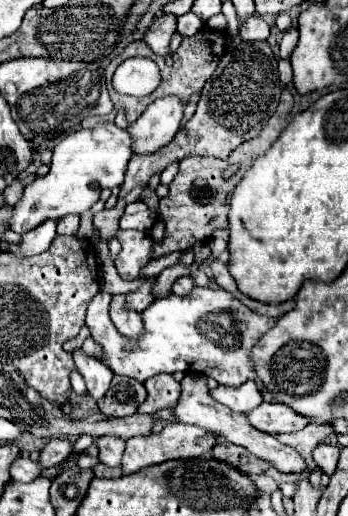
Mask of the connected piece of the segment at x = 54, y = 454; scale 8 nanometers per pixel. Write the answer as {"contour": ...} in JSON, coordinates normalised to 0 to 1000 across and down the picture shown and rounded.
{"contour":[[[152,849],[152,853],[141,853],[124,864],[112,899],[124,899],[124,907],[175,899],[204,880],[204,872],[210,872],[210,857],[204,853],[193,853],[193,849]]]}

